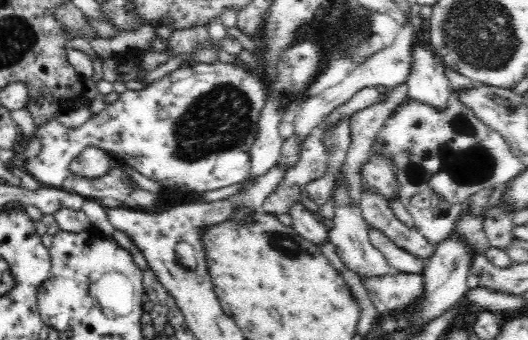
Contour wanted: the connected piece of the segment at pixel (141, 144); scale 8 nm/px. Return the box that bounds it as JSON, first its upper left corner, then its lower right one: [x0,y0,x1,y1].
[24,59,266,193]

